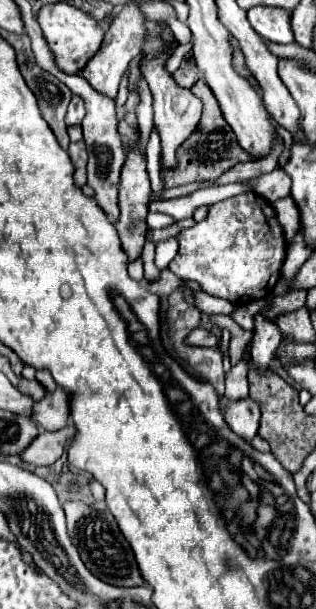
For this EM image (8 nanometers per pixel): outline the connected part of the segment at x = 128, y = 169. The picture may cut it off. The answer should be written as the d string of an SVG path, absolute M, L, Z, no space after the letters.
M135 139L135 145L131 145L131 149L127 149L127 159L125 159L125 165L123 165L123 171L121 171L121 185L119 185L119 207L121 207L121 217L117 221L117 231L119 231L119 237L121 237L121 243L123 243L123 251L127 253L129 261L137 259L141 255L141 249L143 249L143 243L145 243L145 231L147 231L147 223L145 223L145 217L147 217L147 205L151 201L151 185L149 185L149 175L147 175L147 159L141 151L141 143L139 139Z

